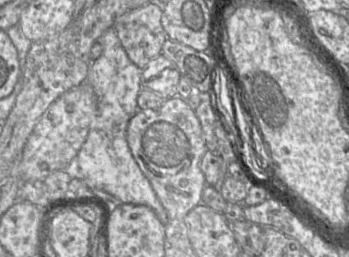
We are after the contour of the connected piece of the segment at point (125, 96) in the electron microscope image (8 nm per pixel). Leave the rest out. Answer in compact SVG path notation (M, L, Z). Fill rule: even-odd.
M114 27L107 29L96 42L102 45L103 52L91 62L85 83L92 87L97 97L97 115L74 161L74 176L83 178L89 187L107 192L116 203L150 207L165 226L168 222L166 210L136 163L126 139L128 123L139 110L137 97L142 89L143 70L130 60Z

